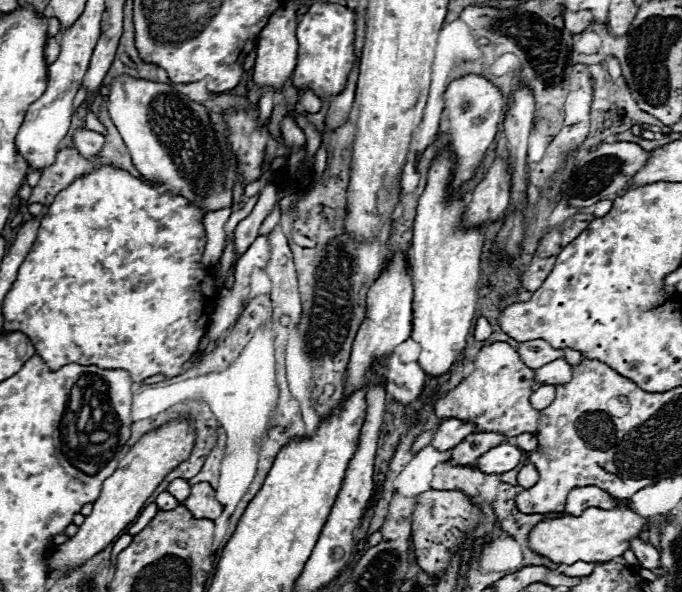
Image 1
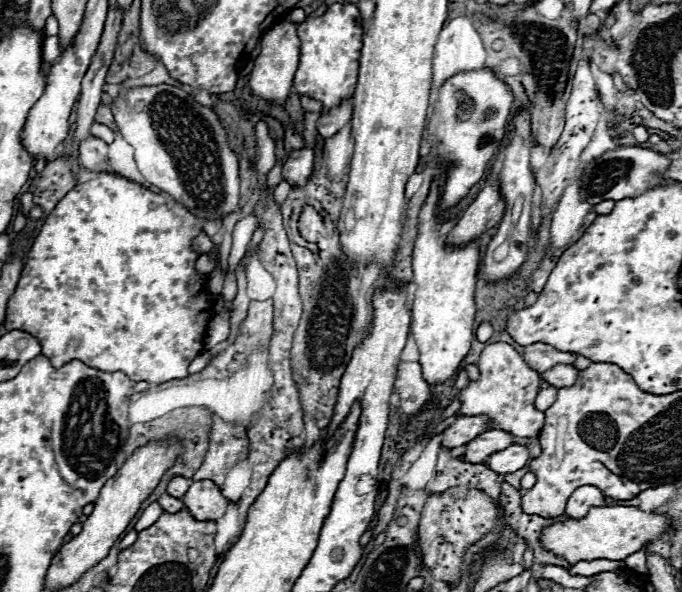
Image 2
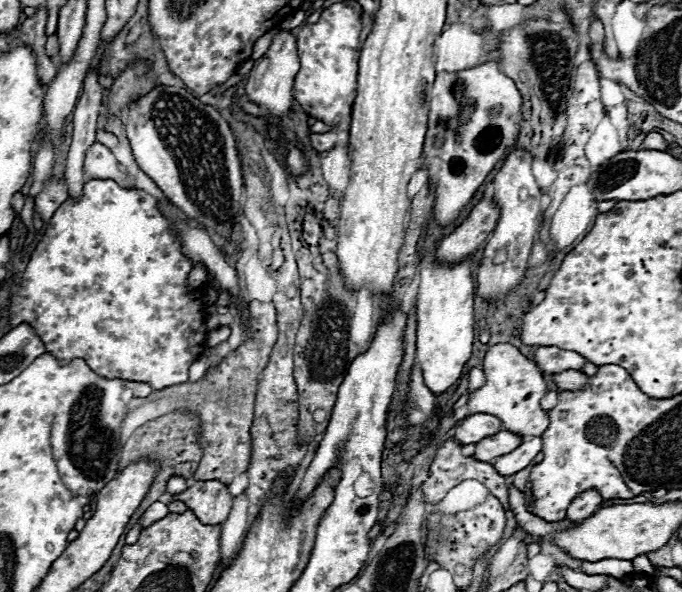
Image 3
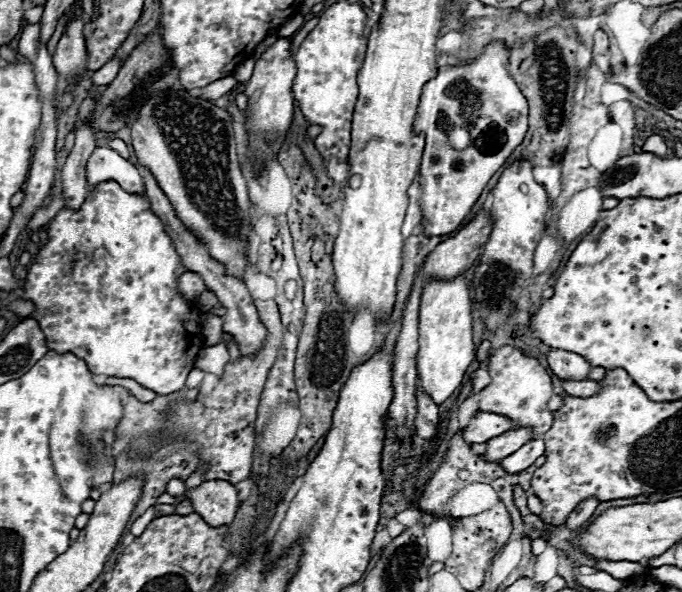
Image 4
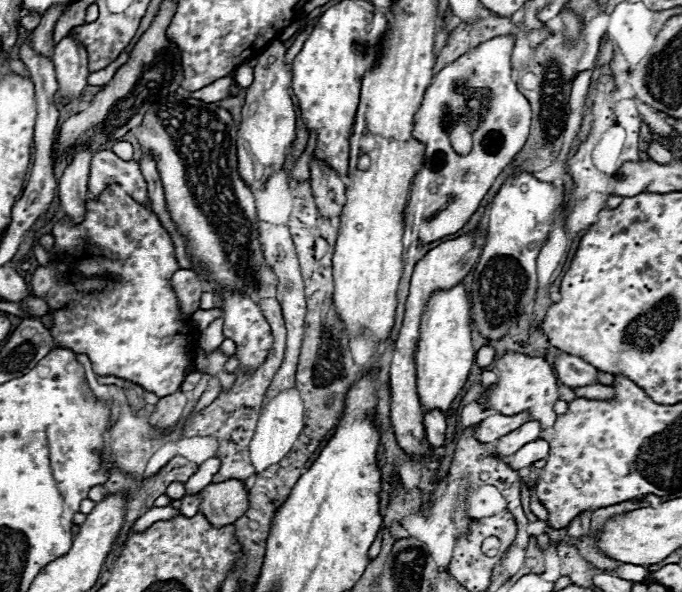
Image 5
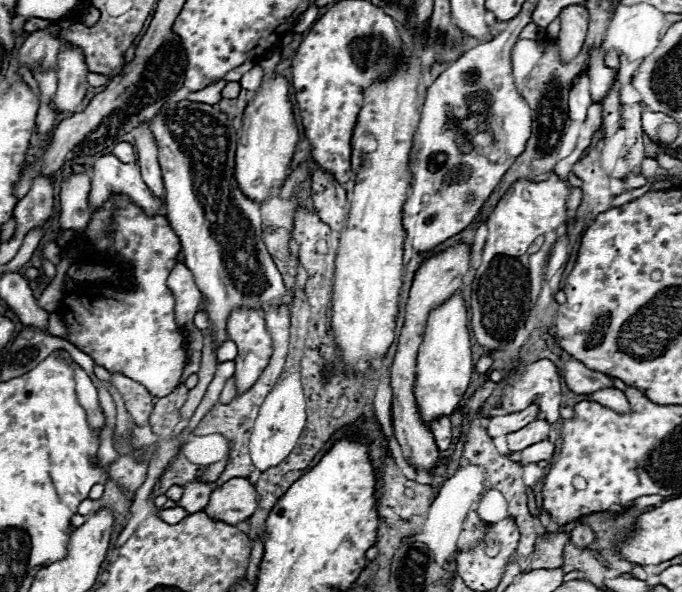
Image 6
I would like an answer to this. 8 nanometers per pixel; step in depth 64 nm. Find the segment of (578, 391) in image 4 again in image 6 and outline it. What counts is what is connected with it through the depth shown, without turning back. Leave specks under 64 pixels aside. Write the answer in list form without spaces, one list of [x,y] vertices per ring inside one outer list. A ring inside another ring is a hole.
[[[606,388],[606,390],[596,390],[592,394],[588,394],[588,400],[600,402],[606,408],[614,408],[616,412],[626,412],[630,410],[626,396],[618,390],[618,388]]]

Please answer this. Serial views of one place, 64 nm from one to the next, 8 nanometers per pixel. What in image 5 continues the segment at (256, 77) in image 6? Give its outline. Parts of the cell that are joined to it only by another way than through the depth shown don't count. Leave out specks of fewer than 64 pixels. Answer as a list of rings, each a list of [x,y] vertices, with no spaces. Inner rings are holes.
[[[242,64],[242,66],[236,70],[234,80],[236,80],[238,86],[248,88],[248,86],[252,84],[252,80],[254,80],[254,70],[252,70],[252,66],[250,66],[250,64]]]

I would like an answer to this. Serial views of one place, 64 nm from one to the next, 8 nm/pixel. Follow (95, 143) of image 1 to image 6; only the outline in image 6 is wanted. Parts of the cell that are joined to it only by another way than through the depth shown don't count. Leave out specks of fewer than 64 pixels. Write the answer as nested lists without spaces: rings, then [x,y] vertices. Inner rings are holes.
[[[104,154],[92,166],[92,188],[88,196],[90,206],[100,208],[116,192],[130,196],[130,200],[148,216],[164,214],[162,200],[154,198],[154,194],[142,182],[138,164],[124,164],[114,154]]]

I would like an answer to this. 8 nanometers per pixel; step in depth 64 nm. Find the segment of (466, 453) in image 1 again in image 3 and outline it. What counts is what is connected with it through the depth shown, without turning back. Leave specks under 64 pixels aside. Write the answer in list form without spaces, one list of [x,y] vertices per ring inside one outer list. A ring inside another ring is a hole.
[[[500,430],[500,432],[492,434],[492,436],[482,438],[476,444],[476,450],[474,450],[472,456],[476,460],[482,460],[482,462],[492,462],[498,456],[504,456],[506,452],[512,452],[520,442],[522,442],[522,436],[514,436],[514,432]]]

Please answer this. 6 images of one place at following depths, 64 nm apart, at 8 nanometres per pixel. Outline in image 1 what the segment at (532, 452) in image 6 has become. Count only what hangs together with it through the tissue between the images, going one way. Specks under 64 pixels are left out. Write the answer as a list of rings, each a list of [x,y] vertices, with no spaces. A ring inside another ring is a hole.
[[[500,444],[486,450],[472,466],[488,474],[504,474],[522,462],[522,450],[512,444]]]

